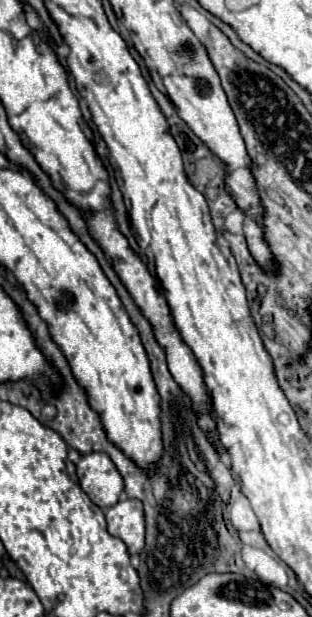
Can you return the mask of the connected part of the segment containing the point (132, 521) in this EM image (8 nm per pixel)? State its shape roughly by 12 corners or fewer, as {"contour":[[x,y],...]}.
{"contour":[[139,500],[105,510],[107,530],[129,554],[145,546],[145,516]]}

